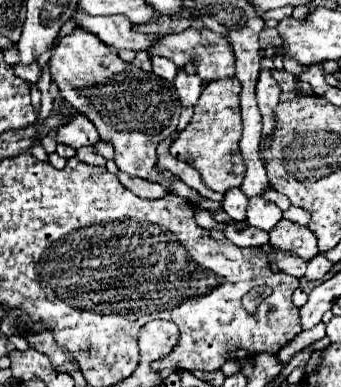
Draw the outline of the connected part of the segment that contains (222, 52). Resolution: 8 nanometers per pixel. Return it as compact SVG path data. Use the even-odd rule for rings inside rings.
M189 28L181 34L169 34L159 40L157 46L149 50L149 54L159 54L169 60L173 60L179 68L183 68L189 62L197 62L197 74L201 80L221 80L221 78L231 78L235 76L235 56L231 52L231 42L225 36L217 36L209 28Z

